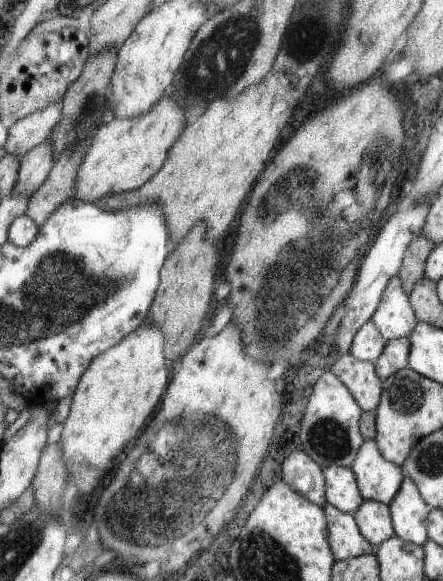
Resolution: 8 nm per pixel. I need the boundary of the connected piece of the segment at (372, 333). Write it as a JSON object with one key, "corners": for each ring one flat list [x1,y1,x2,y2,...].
{"corners":[[371,319,355,334,349,353,361,361,374,362,385,347,386,338]]}

